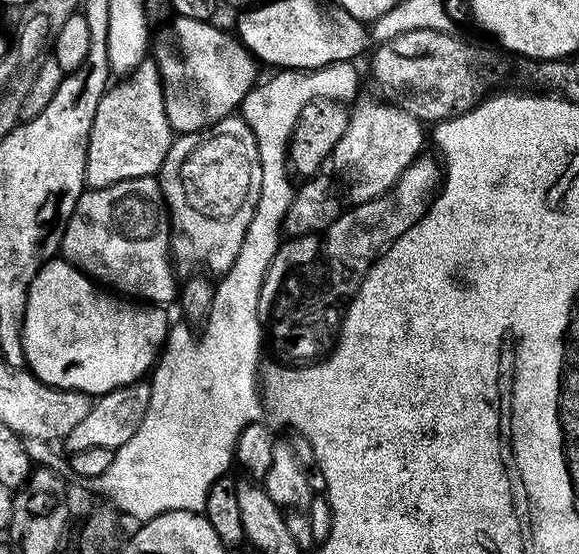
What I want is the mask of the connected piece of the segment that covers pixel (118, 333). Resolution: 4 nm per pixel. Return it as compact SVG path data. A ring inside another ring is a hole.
M53 259L41 267L28 288L24 360L35 377L53 389L76 390L89 395L115 393L126 385L137 384L143 378L140 376L144 372L145 376L155 366L156 358L168 338L170 320L164 313L167 312L162 311L159 305L133 303L101 287L67 260Z

